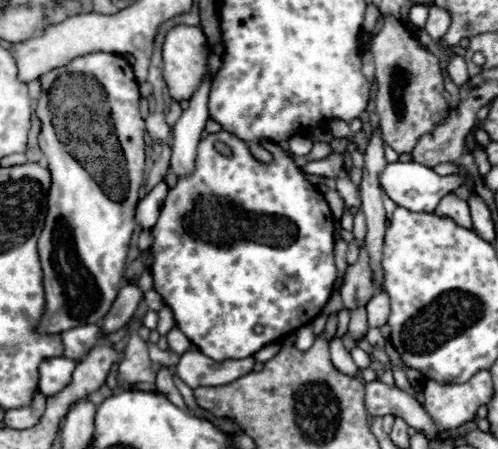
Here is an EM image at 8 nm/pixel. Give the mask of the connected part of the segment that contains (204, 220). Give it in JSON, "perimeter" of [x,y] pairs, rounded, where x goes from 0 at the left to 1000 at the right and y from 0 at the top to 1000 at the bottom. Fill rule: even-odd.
{"perimeter":[[[458,292],[410,305],[398,323],[394,381],[382,394],[357,399],[353,416],[337,425],[321,488],[305,510],[309,541],[301,559],[309,568],[309,644],[345,688],[357,733],[430,804],[490,800],[526,773],[554,764],[566,746],[574,755],[618,719],[618,697],[627,719],[659,675],[675,626],[671,483],[651,434],[635,412],[614,403],[606,376],[570,345],[558,318],[526,314],[526,323],[546,341],[542,363],[510,354],[498,323]],[[438,332],[486,332],[486,350],[474,350],[470,341],[450,345]],[[406,434],[422,452],[442,457],[418,457],[414,448],[394,452]],[[373,483],[382,510],[369,506]]]}

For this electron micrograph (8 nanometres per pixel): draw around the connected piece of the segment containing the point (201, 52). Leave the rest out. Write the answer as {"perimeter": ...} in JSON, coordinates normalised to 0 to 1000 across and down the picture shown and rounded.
{"perimeter":[[[353,56],[337,69],[329,91],[329,180],[337,185],[341,212],[349,225],[382,220],[386,207],[402,194],[402,180],[418,167],[418,87],[402,60]]]}

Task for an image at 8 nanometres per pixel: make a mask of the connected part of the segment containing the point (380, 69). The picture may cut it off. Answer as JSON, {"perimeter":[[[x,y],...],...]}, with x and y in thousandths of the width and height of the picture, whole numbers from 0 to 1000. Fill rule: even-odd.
{"perimeter":[[[771,38],[771,60],[747,82],[743,114],[755,145],[755,252],[771,314],[807,341],[827,341],[839,310],[896,269],[900,229],[892,220],[892,171],[884,136],[855,114],[839,87],[807,56],[803,42]]]}

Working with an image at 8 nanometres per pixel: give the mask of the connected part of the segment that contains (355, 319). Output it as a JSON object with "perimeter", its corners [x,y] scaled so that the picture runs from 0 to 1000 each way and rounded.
{"perimeter":[[[719,684],[703,697],[703,728],[699,728],[699,746],[719,759],[727,751],[735,751],[739,737],[739,715],[735,715],[735,684]]]}

